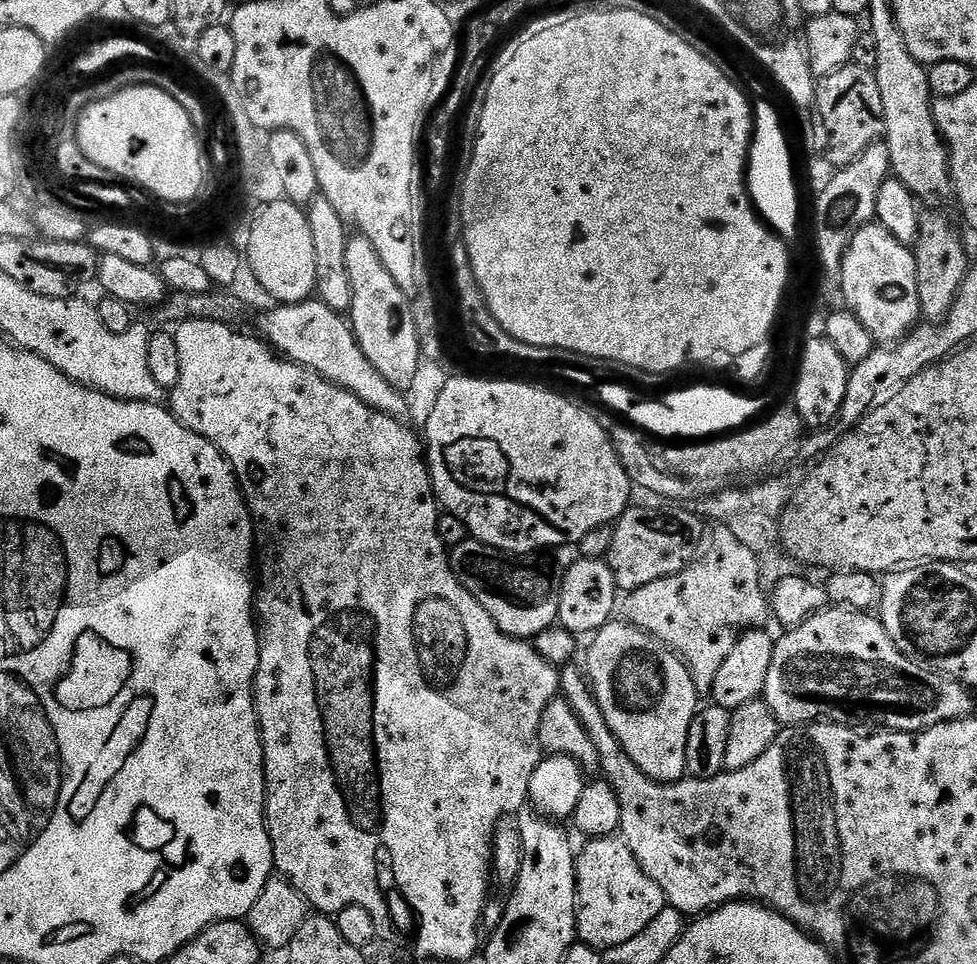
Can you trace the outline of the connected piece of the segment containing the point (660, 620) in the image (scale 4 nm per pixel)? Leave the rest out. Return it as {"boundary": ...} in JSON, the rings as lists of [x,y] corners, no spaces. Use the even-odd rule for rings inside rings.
{"boundary":[[[719,526],[713,529],[706,547],[692,563],[676,574],[658,578],[656,582],[650,582],[650,586],[627,593],[622,600],[622,616],[627,623],[649,632],[654,639],[662,641],[671,652],[677,652],[684,659],[685,666],[690,670],[690,678],[694,678],[696,695],[700,698],[711,697],[714,677],[718,675],[722,662],[726,662],[730,650],[734,650],[740,635],[749,628],[764,628],[767,620],[770,620],[770,600],[760,578],[754,550],[742,546],[742,542],[738,542],[730,530]]]}

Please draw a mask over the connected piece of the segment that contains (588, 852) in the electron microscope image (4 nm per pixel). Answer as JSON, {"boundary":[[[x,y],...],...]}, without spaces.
{"boundary":[[[596,838],[576,857],[576,934],[592,948],[622,946],[653,922],[666,906],[658,882],[638,866],[620,838]]]}

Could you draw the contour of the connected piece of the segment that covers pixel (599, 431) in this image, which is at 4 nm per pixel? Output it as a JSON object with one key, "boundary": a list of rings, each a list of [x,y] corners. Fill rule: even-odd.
{"boundary":[[[456,376],[453,380],[448,380],[444,384],[444,389],[436,396],[436,401],[432,404],[432,409],[428,412],[428,421],[424,424],[423,439],[426,441],[426,463],[429,472],[432,474],[432,488],[436,492],[436,499],[439,507],[445,512],[454,514],[454,518],[458,518],[466,526],[469,537],[478,542],[482,542],[486,546],[494,546],[503,552],[510,552],[514,556],[526,556],[529,554],[539,553],[539,548],[560,548],[563,544],[579,545],[582,538],[586,538],[586,534],[590,534],[590,530],[598,530],[605,526],[615,525],[620,516],[633,503],[632,492],[634,493],[634,485],[630,477],[626,474],[626,470],[622,470],[622,462],[618,462],[618,454],[614,454],[614,446],[612,445],[612,437],[607,427],[600,425],[600,420],[592,412],[587,412],[580,404],[575,404],[572,400],[567,400],[564,396],[559,396],[556,392],[551,392],[548,388],[535,388],[532,384],[523,384],[520,380],[479,380],[476,376]]]}

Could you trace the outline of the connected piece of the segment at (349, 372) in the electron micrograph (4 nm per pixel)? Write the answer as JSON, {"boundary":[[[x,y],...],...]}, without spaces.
{"boundary":[[[309,298],[302,301],[301,304],[272,306],[272,309],[261,318],[260,328],[264,331],[263,339],[285,360],[301,364],[303,368],[318,373],[332,384],[337,384],[339,388],[353,392],[358,399],[366,402],[366,406],[379,412],[385,412],[387,416],[407,417],[408,400],[404,397],[407,395],[390,382],[386,382],[386,378],[382,378],[382,374],[378,374],[378,370],[374,370],[374,366],[370,366],[370,358],[366,358],[366,354],[362,354],[362,346],[358,346],[356,336],[352,333],[351,323],[341,313],[330,310],[330,306],[326,306],[320,299]]]}

